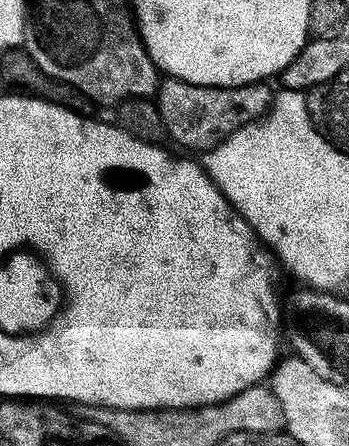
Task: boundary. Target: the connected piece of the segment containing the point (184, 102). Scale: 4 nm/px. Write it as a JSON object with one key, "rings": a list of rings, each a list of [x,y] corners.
{"rings":[[[175,78],[161,79],[158,107],[163,131],[172,135],[174,143],[184,148],[193,148],[201,154],[207,153],[239,128],[259,120],[271,108],[274,92],[268,87],[267,83],[261,82],[243,84],[237,88],[211,88]]]}

